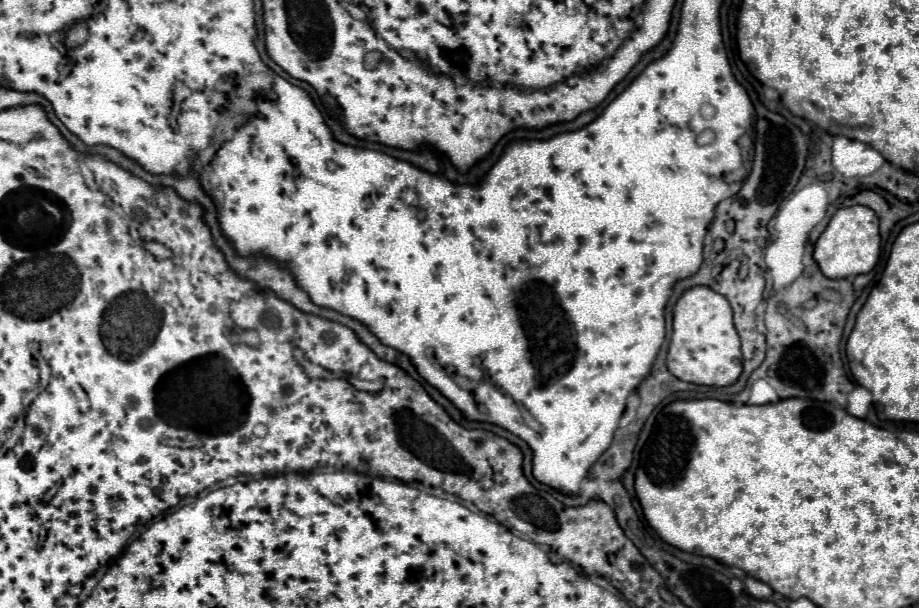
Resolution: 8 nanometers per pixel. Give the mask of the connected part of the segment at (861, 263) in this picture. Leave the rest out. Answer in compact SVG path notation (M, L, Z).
M868 206L840 208L814 244L814 260L828 278L850 278L870 272L880 256L878 216Z

